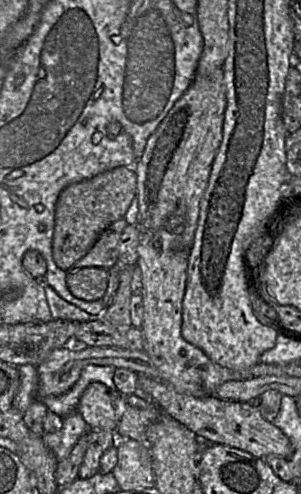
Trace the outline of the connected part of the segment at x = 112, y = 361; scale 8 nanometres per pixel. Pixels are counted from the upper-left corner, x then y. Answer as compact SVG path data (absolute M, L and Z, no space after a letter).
M94 346L61 347L53 350L47 359L36 367L38 372L38 384L35 397L42 400L47 396L56 396L67 392L79 379L82 369L86 365L91 364L125 368L159 380L158 370L144 350Z

